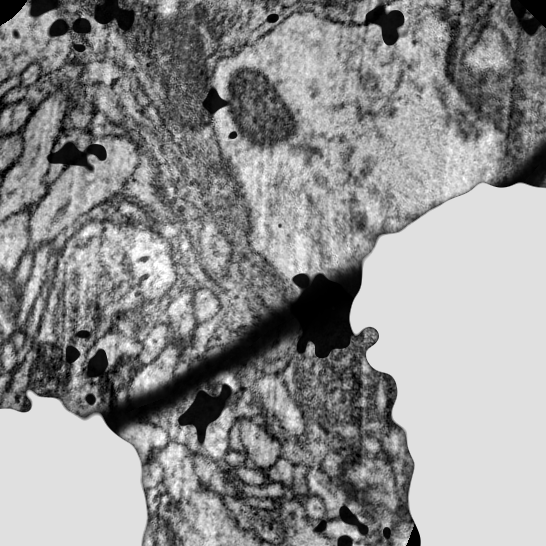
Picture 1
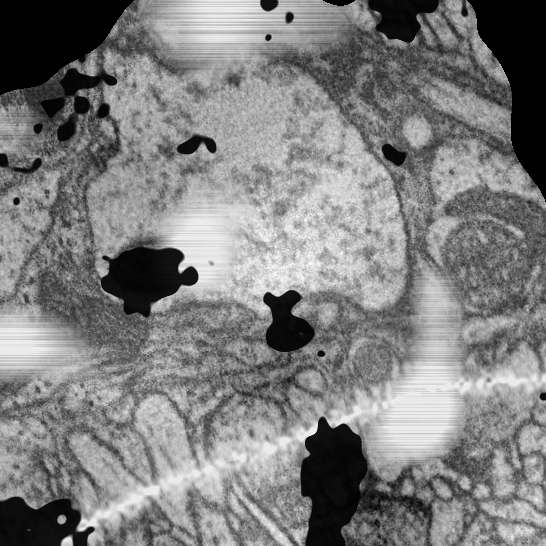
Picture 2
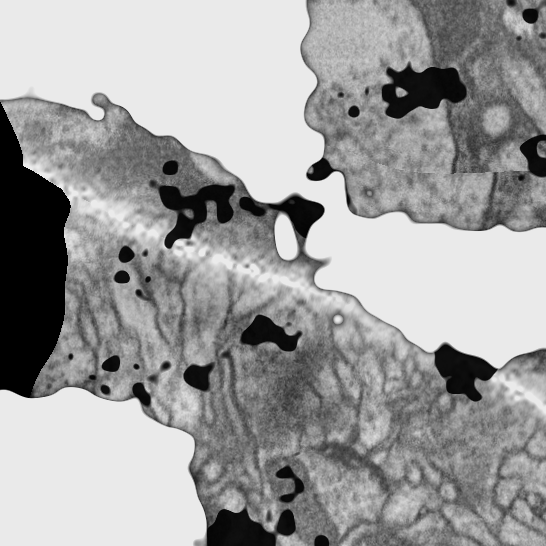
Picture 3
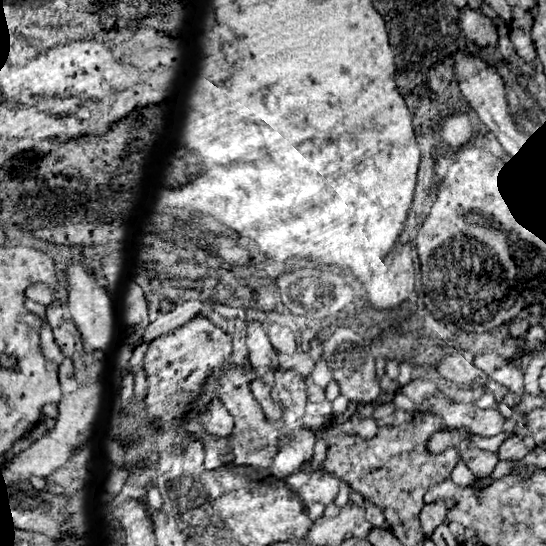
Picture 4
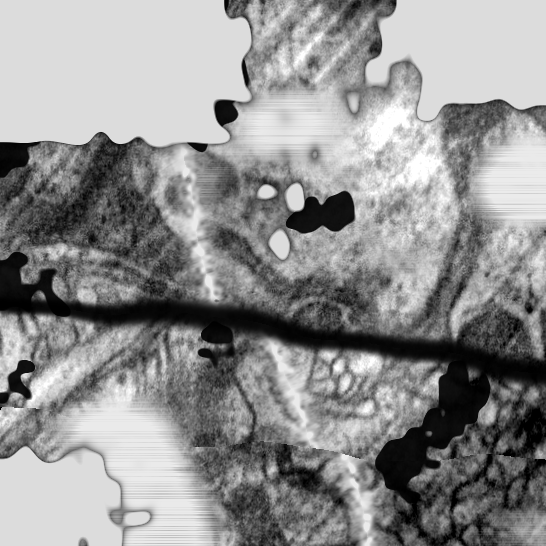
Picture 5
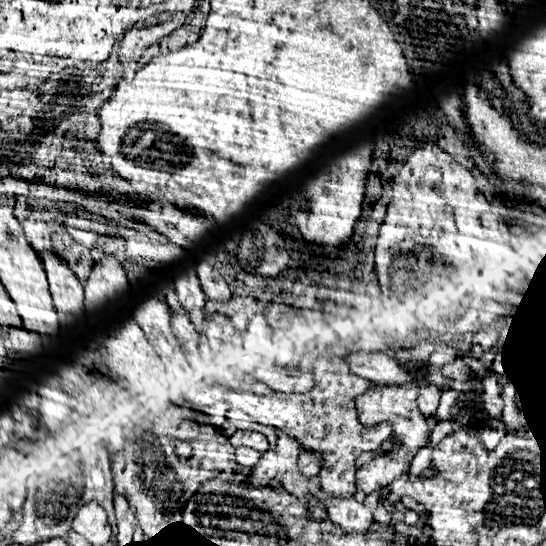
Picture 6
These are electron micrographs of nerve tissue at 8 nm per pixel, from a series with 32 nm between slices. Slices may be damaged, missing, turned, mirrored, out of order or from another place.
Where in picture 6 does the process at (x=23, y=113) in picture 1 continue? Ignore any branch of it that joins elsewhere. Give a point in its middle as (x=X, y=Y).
(x=5, y=313)

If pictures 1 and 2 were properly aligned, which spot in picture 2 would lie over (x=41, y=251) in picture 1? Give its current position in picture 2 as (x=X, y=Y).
(x=237, y=509)

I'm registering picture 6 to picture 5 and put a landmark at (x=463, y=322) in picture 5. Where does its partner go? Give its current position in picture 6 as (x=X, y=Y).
(x=391, y=253)

